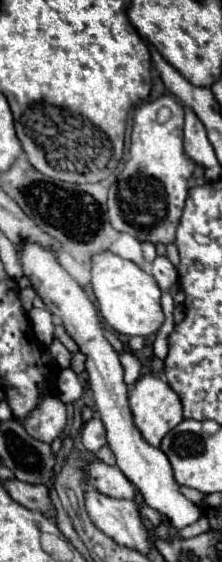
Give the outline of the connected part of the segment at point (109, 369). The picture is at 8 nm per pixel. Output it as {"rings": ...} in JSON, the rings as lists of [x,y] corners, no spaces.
{"rings":[[[24,239],[22,245],[18,247],[18,255],[20,255],[24,277],[30,279],[30,285],[36,291],[36,295],[44,301],[46,309],[52,315],[58,315],[62,319],[66,333],[76,341],[80,353],[86,355],[86,373],[88,373],[90,389],[94,393],[94,407],[98,413],[102,413],[100,419],[106,429],[108,447],[116,455],[116,467],[142,493],[144,503],[156,509],[160,515],[164,515],[172,527],[184,529],[192,525],[202,517],[202,509],[180,493],[180,485],[174,479],[174,471],[170,467],[168,457],[160,449],[148,445],[142,439],[140,431],[134,427],[132,413],[128,407],[128,387],[124,383],[124,369],[120,365],[120,355],[112,349],[112,345],[104,337],[94,303],[88,299],[84,289],[66,273],[66,269],[56,261],[52,251],[40,247],[38,243],[28,243]]]}

